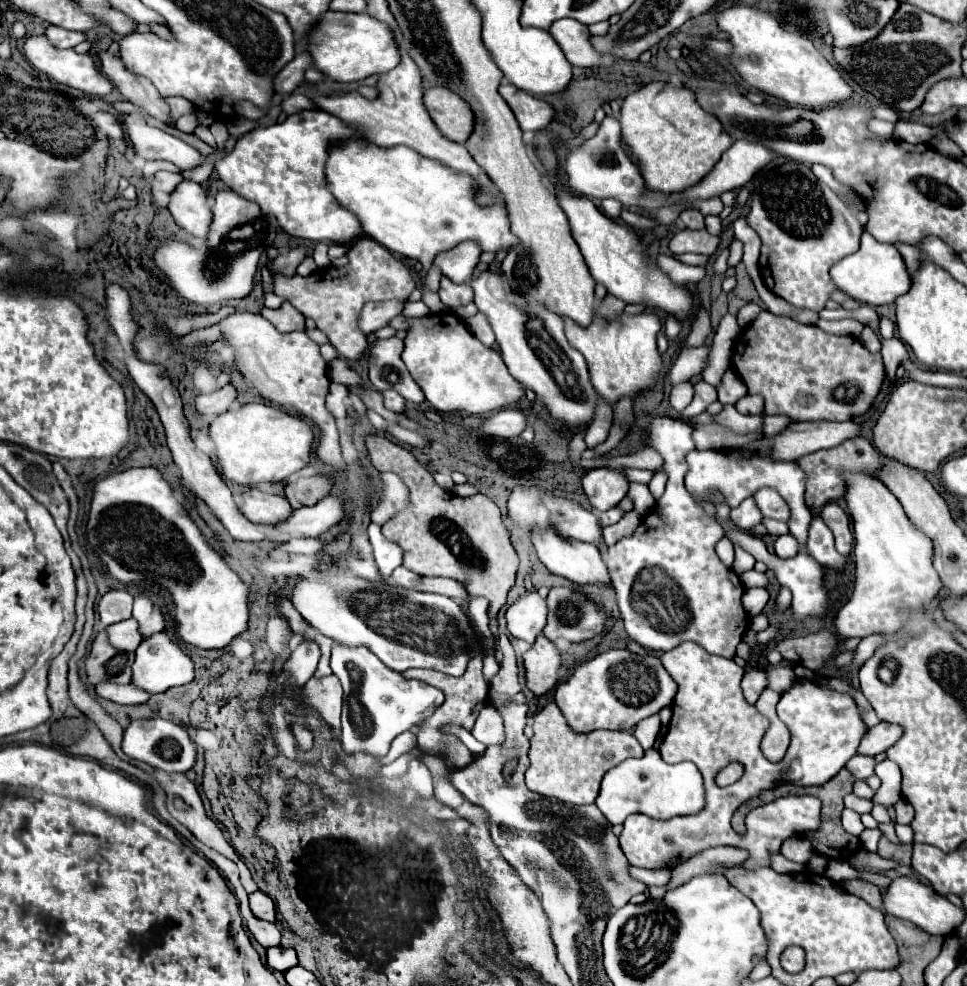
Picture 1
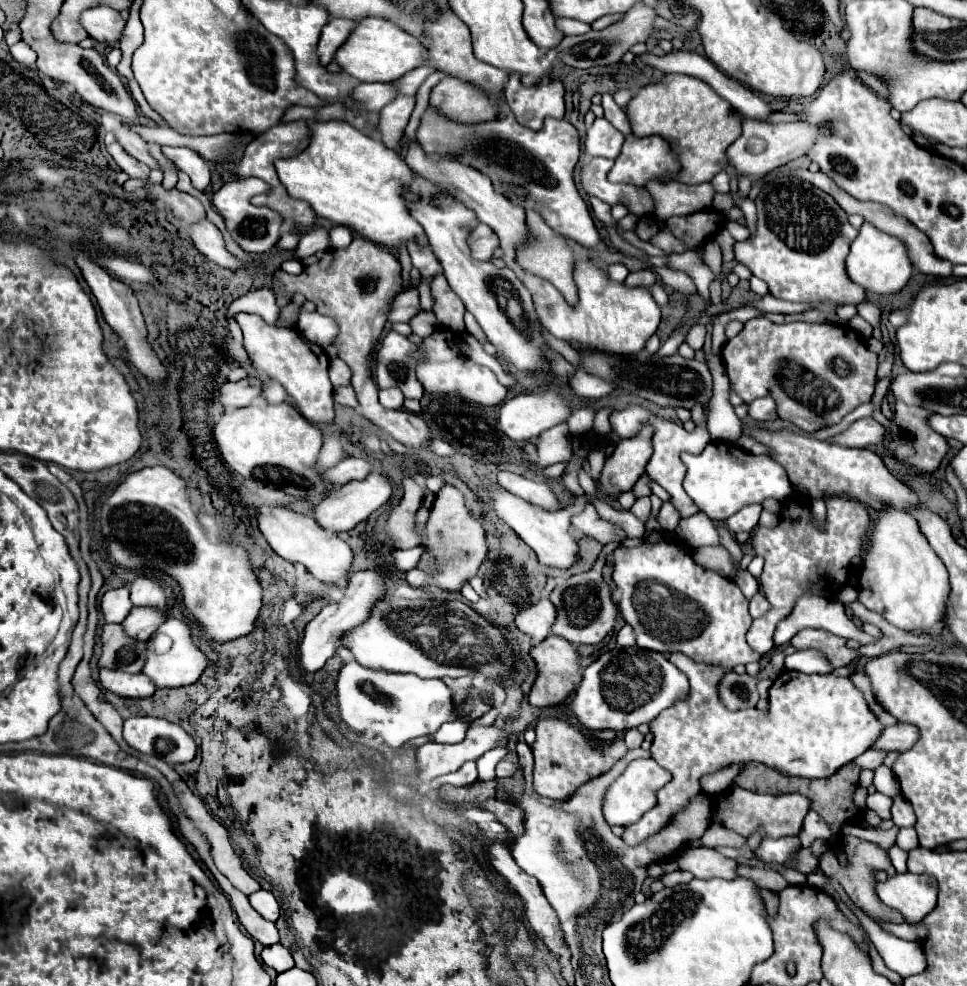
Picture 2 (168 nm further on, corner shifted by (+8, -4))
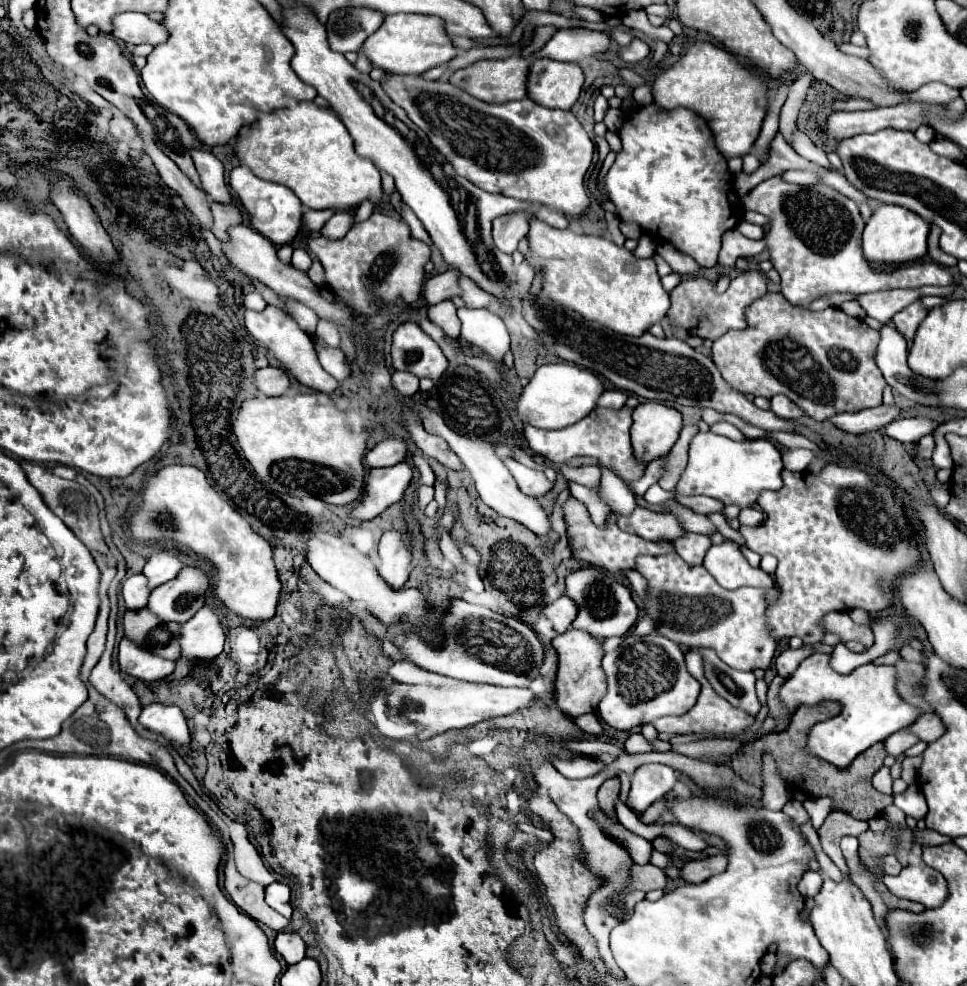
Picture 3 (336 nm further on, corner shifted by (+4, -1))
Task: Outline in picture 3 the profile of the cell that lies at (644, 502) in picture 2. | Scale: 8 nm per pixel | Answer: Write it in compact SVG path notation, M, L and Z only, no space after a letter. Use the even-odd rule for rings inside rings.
M652 485L648 491L646 491L646 495L644 495L644 499L648 501L648 503L666 503L666 501L670 501L674 497L674 491L664 491L660 485Z

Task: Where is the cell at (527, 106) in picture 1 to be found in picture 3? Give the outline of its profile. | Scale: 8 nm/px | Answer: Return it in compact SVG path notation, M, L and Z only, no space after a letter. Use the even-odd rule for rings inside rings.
M536 59L528 75L528 97L550 109L570 109L584 85L578 63Z

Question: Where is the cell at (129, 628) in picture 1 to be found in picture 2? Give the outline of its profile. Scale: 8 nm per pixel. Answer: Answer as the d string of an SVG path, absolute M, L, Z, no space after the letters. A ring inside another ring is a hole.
M132 608L130 614L126 616L126 620L122 622L124 634L128 638L134 638L138 642L146 642L152 632L166 620L166 614L154 614L154 610L140 610L140 608Z

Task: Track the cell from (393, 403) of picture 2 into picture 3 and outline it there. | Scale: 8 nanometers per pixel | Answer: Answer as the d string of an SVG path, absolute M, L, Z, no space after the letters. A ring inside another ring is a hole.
M394 371L392 373L392 385L406 397L412 397L418 391L418 383L420 383L420 379L416 375L412 375L410 371Z

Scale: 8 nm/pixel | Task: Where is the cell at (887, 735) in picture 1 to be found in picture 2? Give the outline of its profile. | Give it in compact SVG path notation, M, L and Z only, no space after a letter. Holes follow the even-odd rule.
M898 722L894 726L884 728L872 748L886 750L886 752L892 752L892 750L902 752L902 750L908 750L916 740L918 740L918 730L914 730L914 726L910 724Z

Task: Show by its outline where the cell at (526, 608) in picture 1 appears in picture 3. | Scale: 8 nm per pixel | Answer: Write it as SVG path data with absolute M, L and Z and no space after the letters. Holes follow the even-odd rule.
M562 595L560 599L556 599L550 605L546 605L542 613L554 623L554 631L564 633L564 631L570 629L572 621L576 619L578 607L576 607L574 599L570 599L568 595Z

